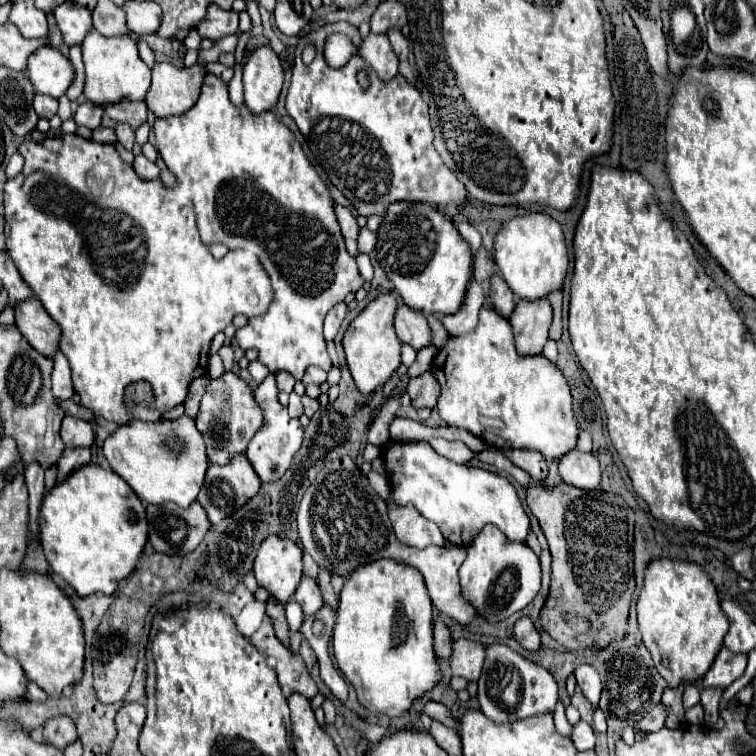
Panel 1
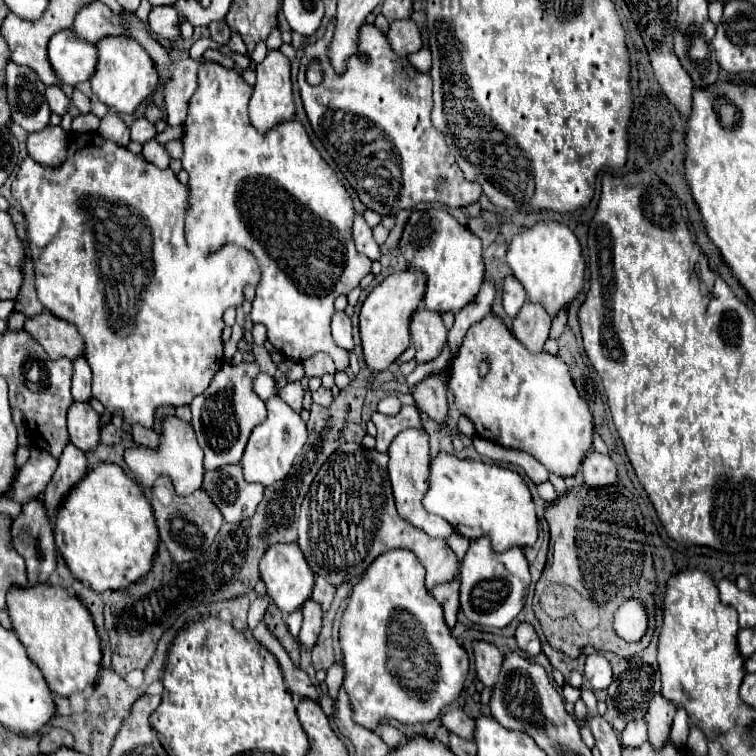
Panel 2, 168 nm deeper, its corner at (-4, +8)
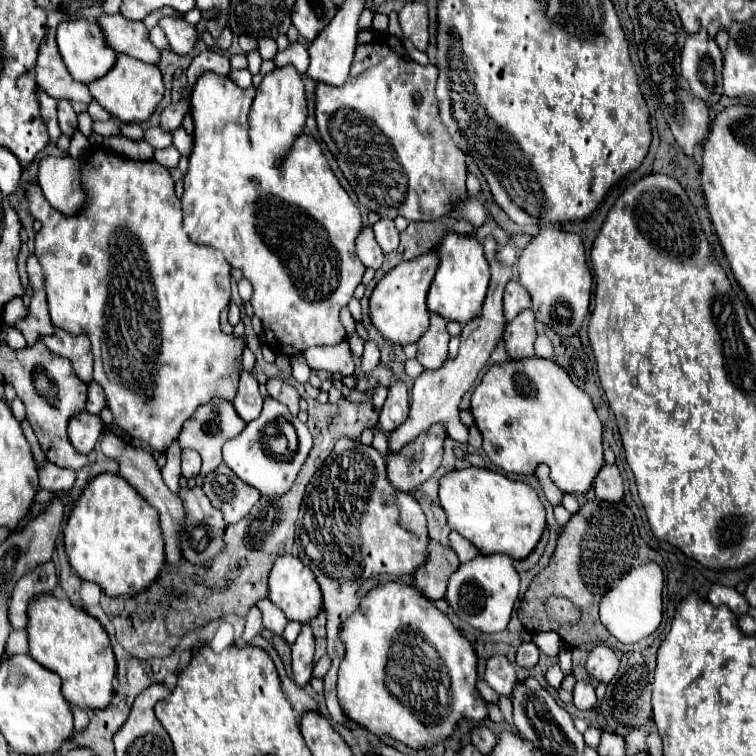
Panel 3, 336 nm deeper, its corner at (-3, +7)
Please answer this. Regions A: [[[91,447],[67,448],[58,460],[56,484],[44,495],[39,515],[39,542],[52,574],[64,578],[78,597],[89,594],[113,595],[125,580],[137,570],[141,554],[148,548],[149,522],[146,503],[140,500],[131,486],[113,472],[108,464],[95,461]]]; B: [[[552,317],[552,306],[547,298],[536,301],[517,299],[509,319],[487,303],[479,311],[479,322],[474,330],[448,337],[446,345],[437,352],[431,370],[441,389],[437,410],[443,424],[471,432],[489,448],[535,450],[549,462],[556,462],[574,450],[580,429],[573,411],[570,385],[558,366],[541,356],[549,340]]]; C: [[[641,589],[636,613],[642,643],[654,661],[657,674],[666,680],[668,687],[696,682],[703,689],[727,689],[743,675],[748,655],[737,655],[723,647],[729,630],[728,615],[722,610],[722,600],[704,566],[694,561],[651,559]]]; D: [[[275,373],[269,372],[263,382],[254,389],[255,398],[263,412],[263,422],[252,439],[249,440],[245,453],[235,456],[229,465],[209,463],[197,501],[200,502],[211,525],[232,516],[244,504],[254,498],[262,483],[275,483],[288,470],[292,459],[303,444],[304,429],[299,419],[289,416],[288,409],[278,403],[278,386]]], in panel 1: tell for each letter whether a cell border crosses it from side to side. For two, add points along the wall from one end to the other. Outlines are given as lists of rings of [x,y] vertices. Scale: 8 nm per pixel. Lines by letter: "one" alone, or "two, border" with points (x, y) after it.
A: two, border (94, 462), (88, 463), (74, 471), (66, 479), (56, 483)
B: two, border (509, 319), (515, 349), (521, 355), (540, 355)
C: two, border (723, 647), (712, 660), (711, 666), (704, 674), (701, 682)
D: two, border (245, 453), (244, 456), (261, 483)

